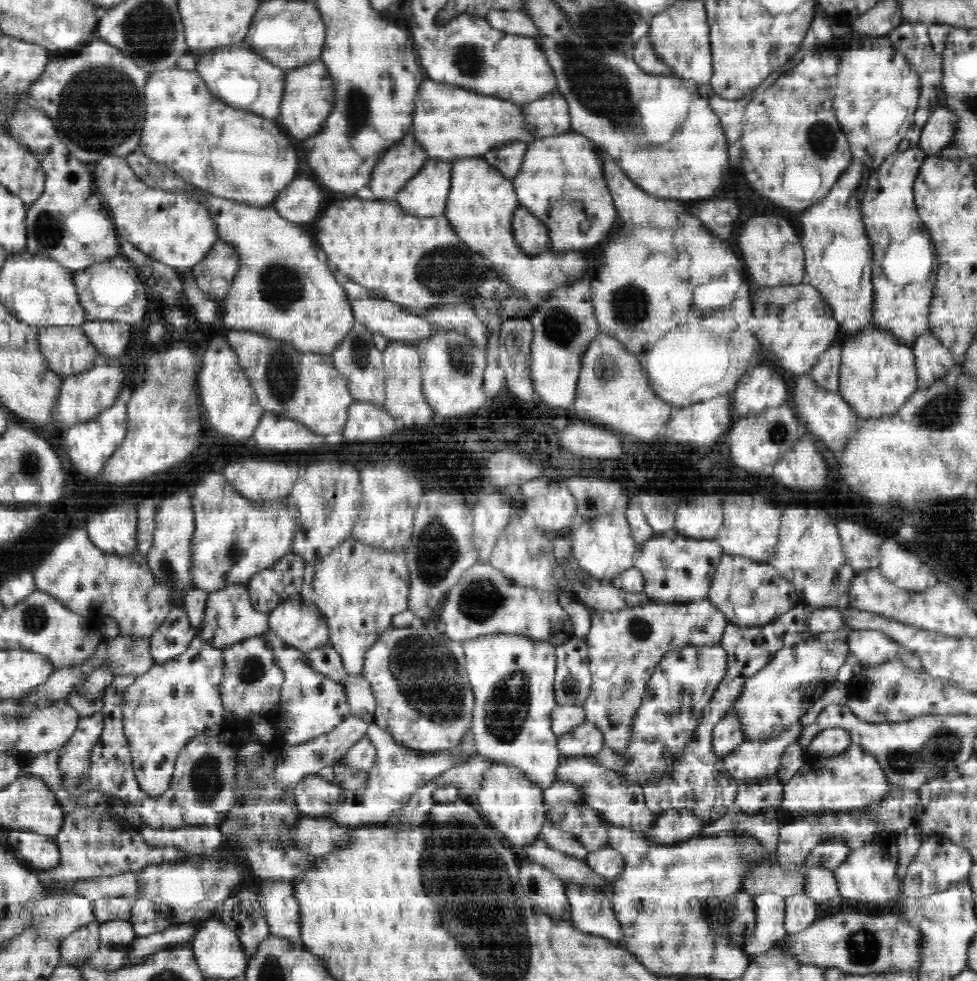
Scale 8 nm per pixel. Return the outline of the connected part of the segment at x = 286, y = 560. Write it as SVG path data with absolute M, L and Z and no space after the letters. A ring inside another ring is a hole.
M290 552L270 568L254 574L246 584L251 605L269 614L290 596L300 595L305 568L303 558Z

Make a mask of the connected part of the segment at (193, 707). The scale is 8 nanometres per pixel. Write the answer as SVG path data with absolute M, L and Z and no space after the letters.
M196 635L186 652L149 668L123 693L123 731L129 743L136 781L144 793L158 796L166 792L176 757L186 743L201 732L226 726L220 692L224 669L223 649L214 648Z

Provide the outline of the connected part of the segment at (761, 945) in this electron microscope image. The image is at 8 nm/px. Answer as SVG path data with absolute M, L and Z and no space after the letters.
M763 892L754 897L756 930L745 940L741 949L750 961L761 954L775 950L787 936L785 922L785 897L773 892Z

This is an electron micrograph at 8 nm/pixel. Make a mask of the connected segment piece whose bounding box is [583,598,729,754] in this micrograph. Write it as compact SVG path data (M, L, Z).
M708 598L688 603L675 601L672 604L650 600L646 604L635 605L634 608L619 609L618 612L594 609L591 613L591 627L585 639L592 675L590 694L583 706L586 723L595 724L602 731L605 744L617 753L622 753L630 744L635 713L640 708L648 681L658 666L658 661L661 661L667 652L677 651L682 647L720 644L722 633L728 623L729 620L723 612L720 612Z

